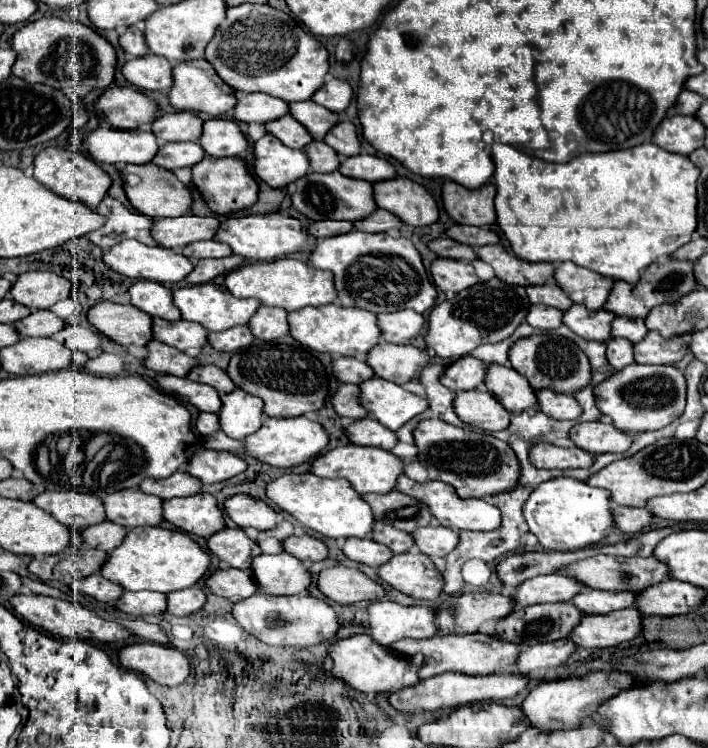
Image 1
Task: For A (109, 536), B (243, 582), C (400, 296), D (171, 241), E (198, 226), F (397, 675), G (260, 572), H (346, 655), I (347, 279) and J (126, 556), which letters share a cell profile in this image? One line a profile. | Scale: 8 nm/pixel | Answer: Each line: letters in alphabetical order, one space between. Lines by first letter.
A
B
C I
D E
F H
G
J

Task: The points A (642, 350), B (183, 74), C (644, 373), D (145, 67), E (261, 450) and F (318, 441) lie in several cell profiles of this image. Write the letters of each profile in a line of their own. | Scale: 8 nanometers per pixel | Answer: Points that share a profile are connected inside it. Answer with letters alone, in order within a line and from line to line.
A
B
C
D
E F

